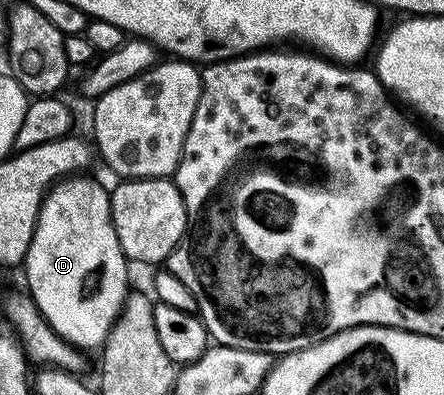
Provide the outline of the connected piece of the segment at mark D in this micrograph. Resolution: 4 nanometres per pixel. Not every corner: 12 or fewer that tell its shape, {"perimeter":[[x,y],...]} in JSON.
{"perimeter":[[54,182],[26,252],[36,307],[101,350],[130,277],[107,186]]}

